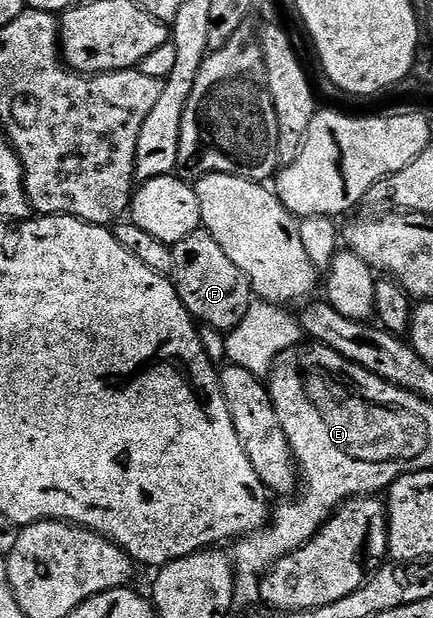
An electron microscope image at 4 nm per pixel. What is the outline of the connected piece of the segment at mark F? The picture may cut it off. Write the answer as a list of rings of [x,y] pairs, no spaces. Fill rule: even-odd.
[[[206,230],[189,234],[189,238],[181,238],[181,242],[171,245],[171,253],[173,270],[169,279],[187,307],[187,313],[200,325],[216,328],[224,334],[230,333],[245,318],[253,301],[249,278],[237,270],[237,265]]]

